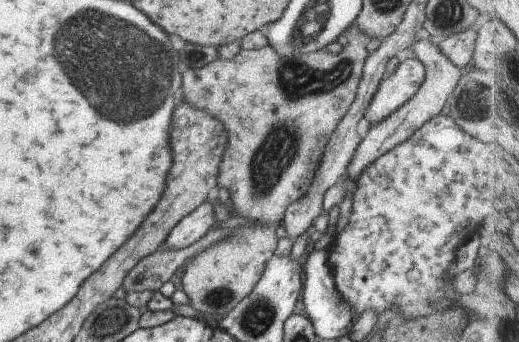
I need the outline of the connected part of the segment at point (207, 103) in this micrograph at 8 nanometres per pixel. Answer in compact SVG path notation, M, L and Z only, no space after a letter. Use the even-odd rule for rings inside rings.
M351 23L345 35L347 43L341 46L338 53L325 50L306 53L302 50L298 57L289 58L279 55L273 47L267 45L258 51L242 49L232 59L217 58L203 67L187 68L181 75L183 101L195 109L211 113L211 117L221 121L227 133L227 149L219 163L216 185L230 194L227 205L232 208L233 214L251 221L251 225L235 228L229 237L223 237L187 261L181 275L181 289L189 299L189 306L197 312L222 317L251 293L267 259L276 249L278 239L275 236L275 225L282 222L286 206L295 204L308 192L331 133L355 101L363 75L363 63L369 55L366 49L369 37L363 35L357 23Z

